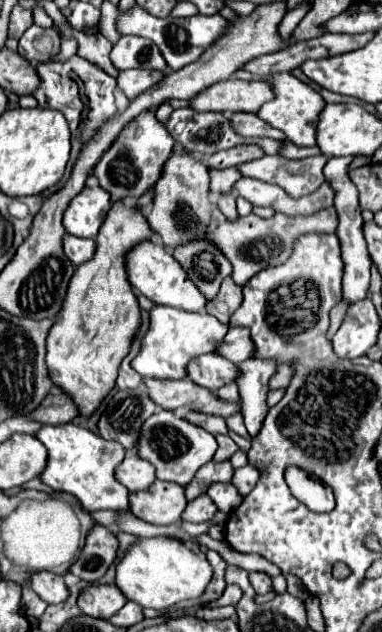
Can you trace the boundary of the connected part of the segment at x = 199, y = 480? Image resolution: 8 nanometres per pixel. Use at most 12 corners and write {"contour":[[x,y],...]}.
{"contour":[[209,462],[185,486],[187,500],[207,490],[209,482],[231,482],[229,462]]}

